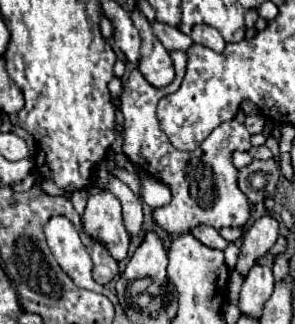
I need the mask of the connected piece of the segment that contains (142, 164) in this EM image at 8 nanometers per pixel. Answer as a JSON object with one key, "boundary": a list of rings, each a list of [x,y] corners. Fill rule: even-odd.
{"boundary":[[[172,52],[172,62],[176,68],[176,78],[170,86],[154,88],[146,82],[146,78],[140,74],[138,68],[134,68],[128,76],[128,80],[122,84],[122,96],[120,96],[120,112],[124,116],[124,144],[122,150],[128,156],[128,160],[142,172],[158,178],[164,182],[170,192],[172,200],[170,204],[162,208],[154,208],[154,220],[160,228],[164,228],[168,234],[182,234],[190,232],[192,228],[200,224],[208,224],[216,230],[226,226],[242,226],[250,220],[250,204],[246,194],[238,188],[238,170],[232,164],[232,154],[236,150],[250,150],[250,134],[244,124],[240,124],[236,118],[222,122],[208,138],[192,152],[182,152],[174,148],[168,140],[168,136],[160,130],[158,116],[156,116],[156,104],[166,94],[172,94],[180,88],[184,72],[186,72],[186,52]]]}

